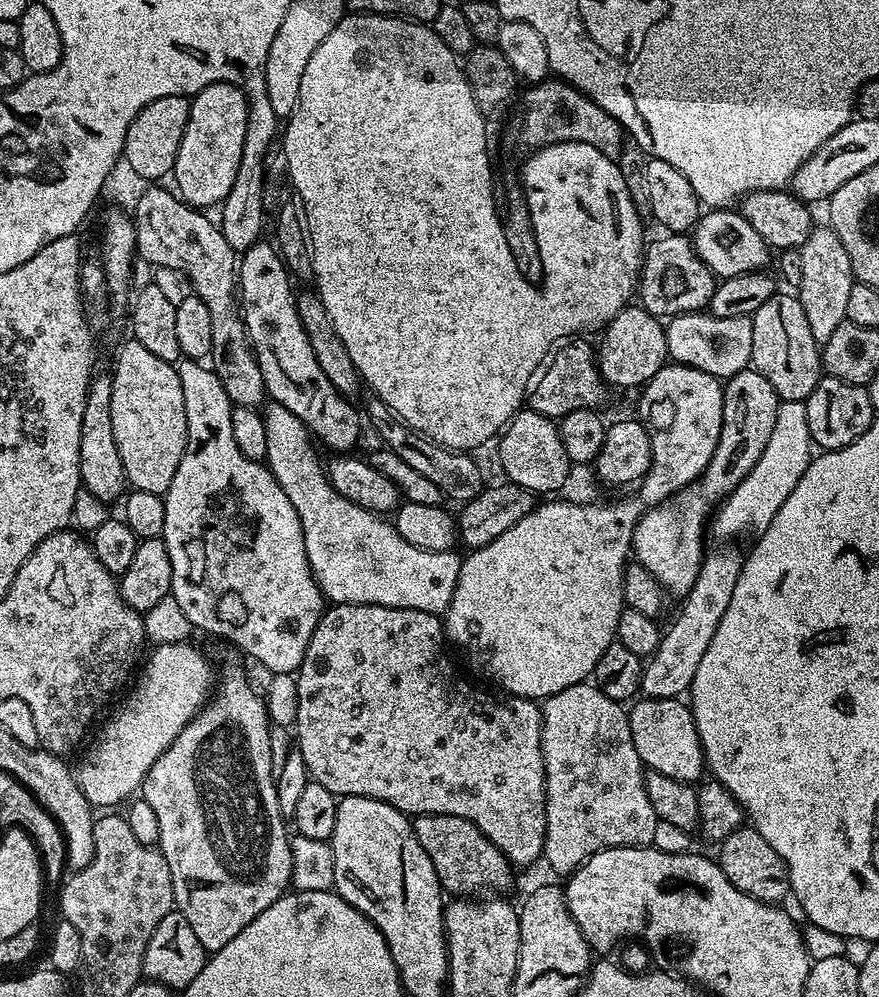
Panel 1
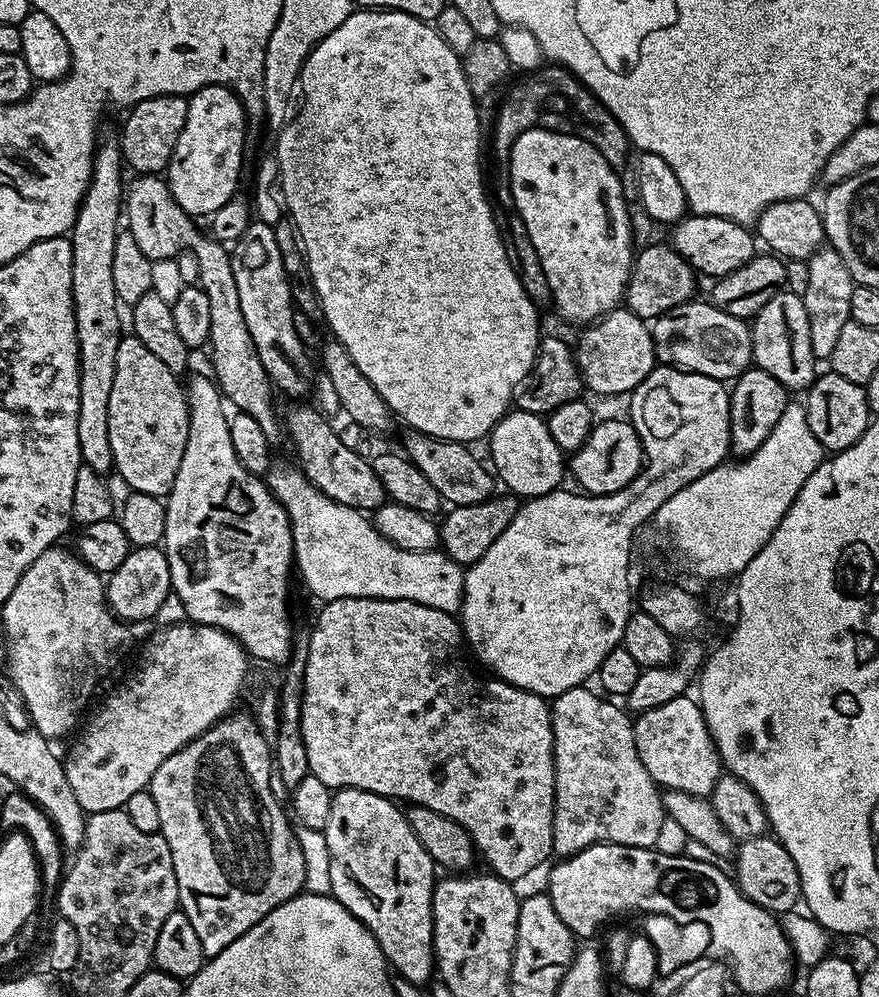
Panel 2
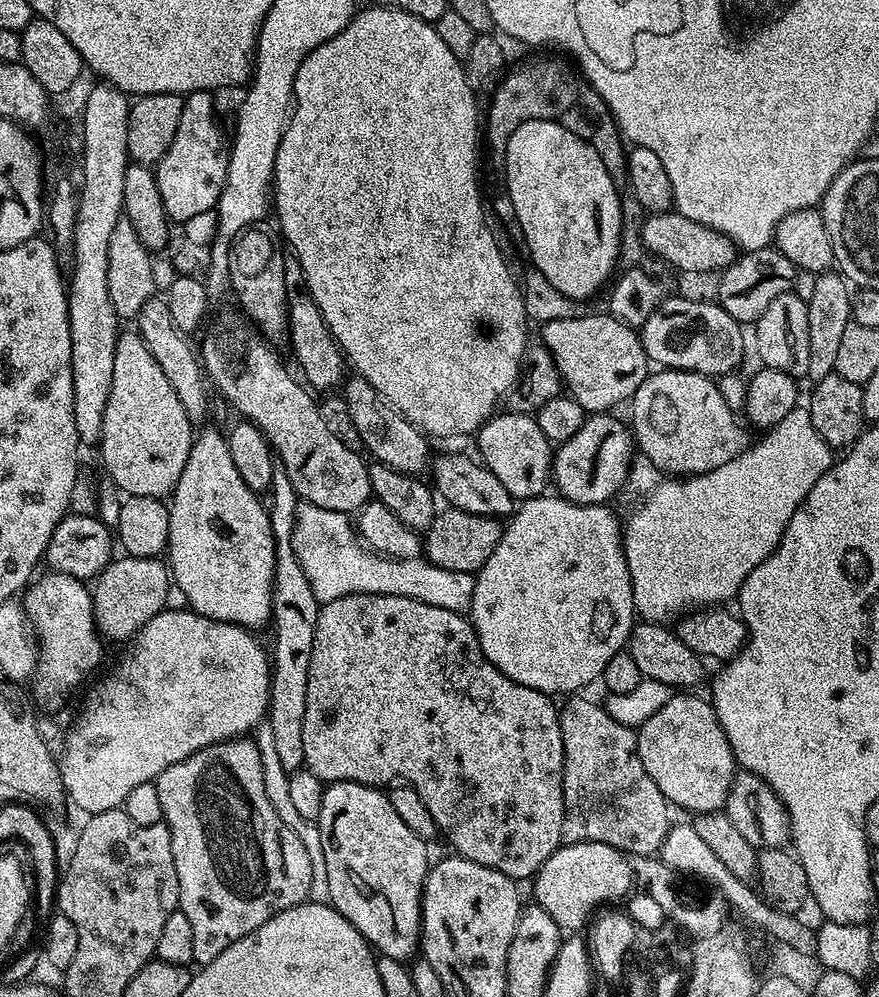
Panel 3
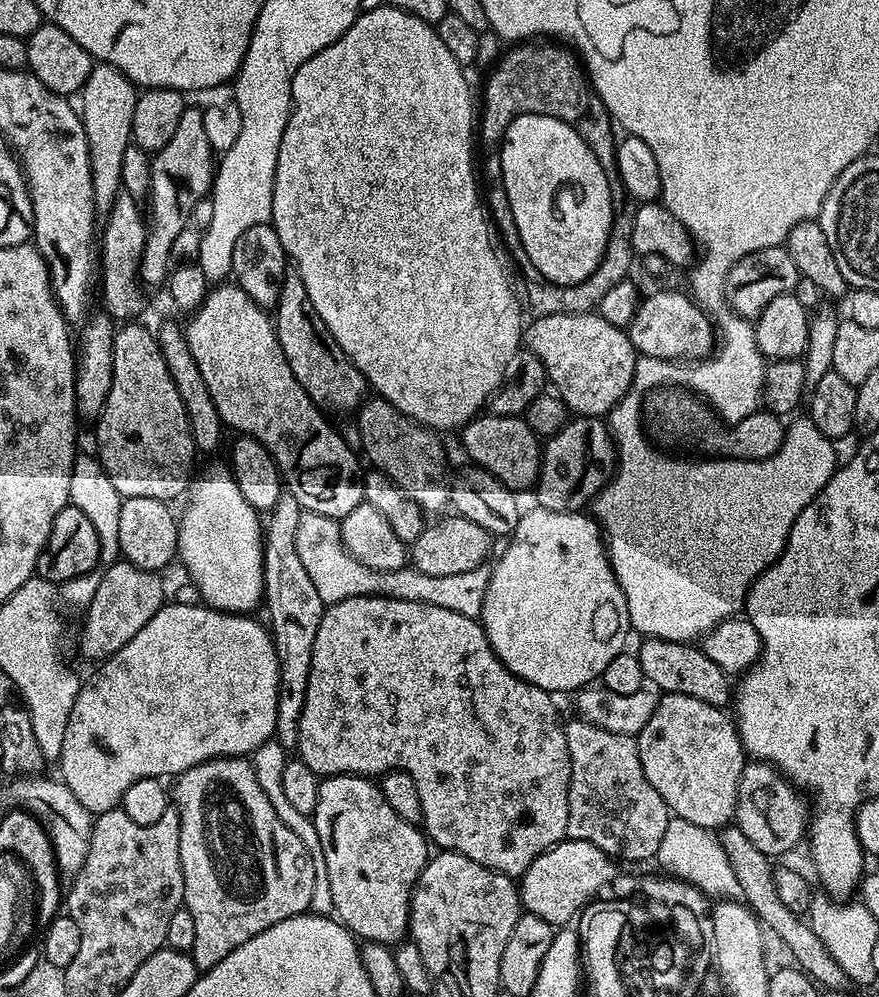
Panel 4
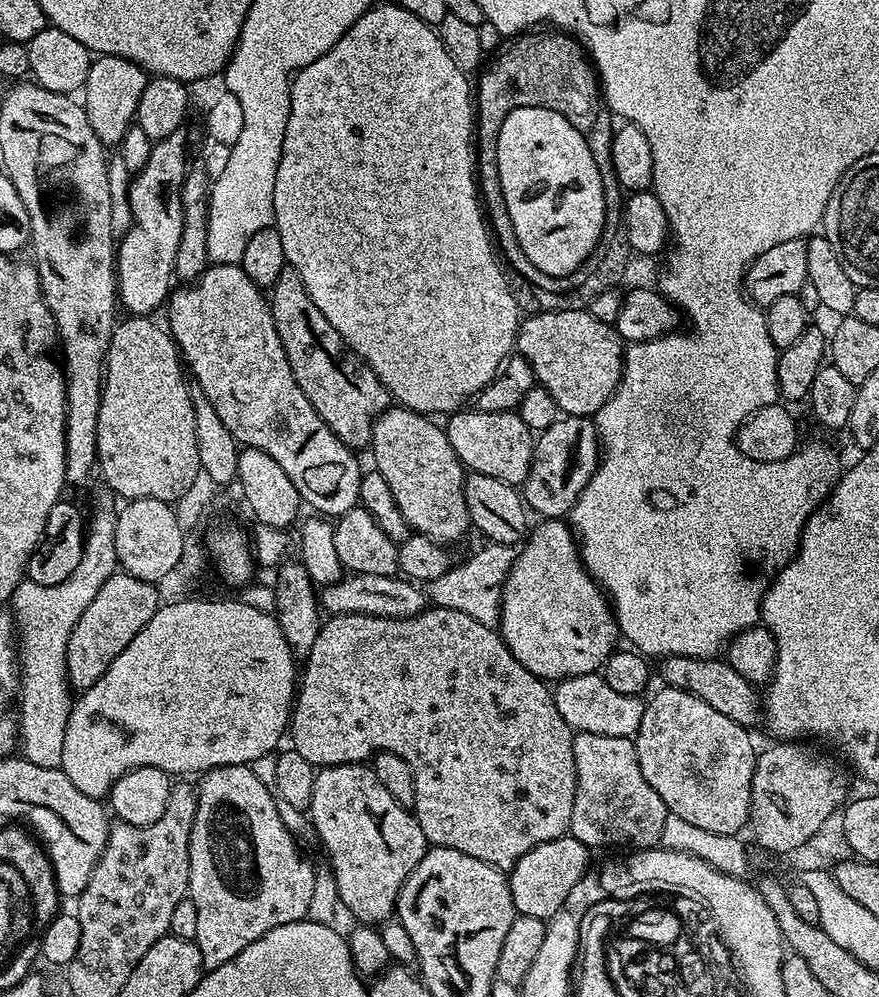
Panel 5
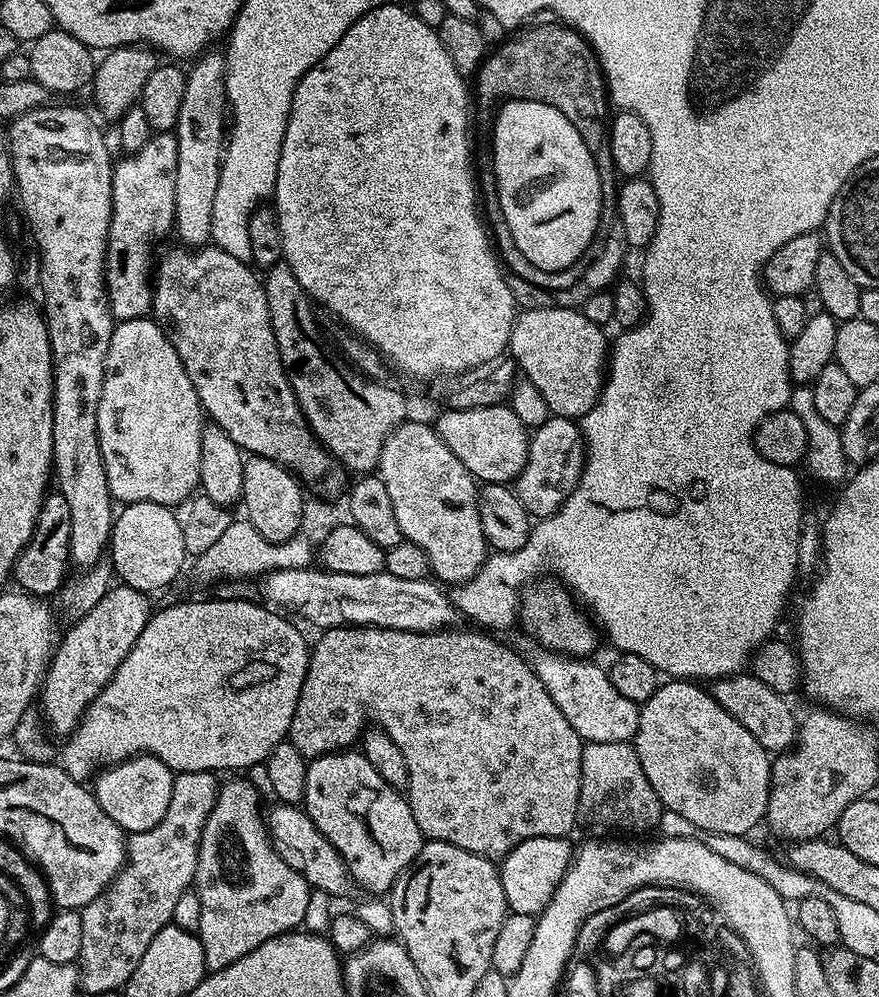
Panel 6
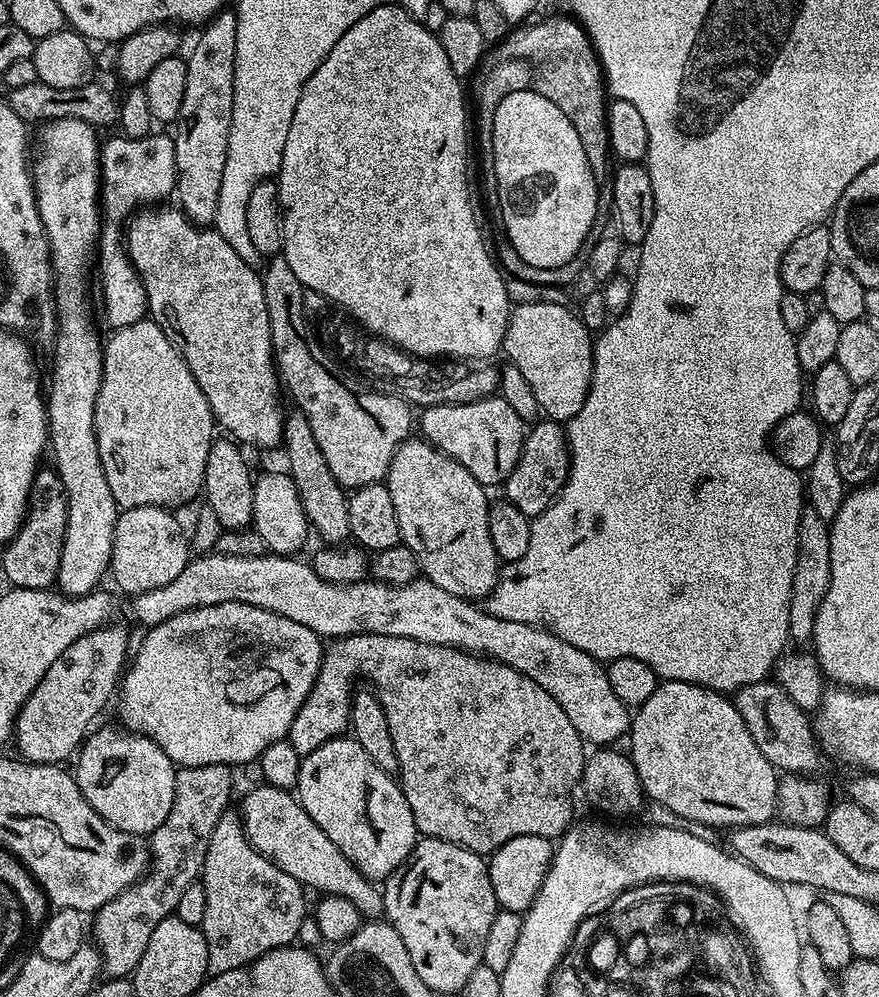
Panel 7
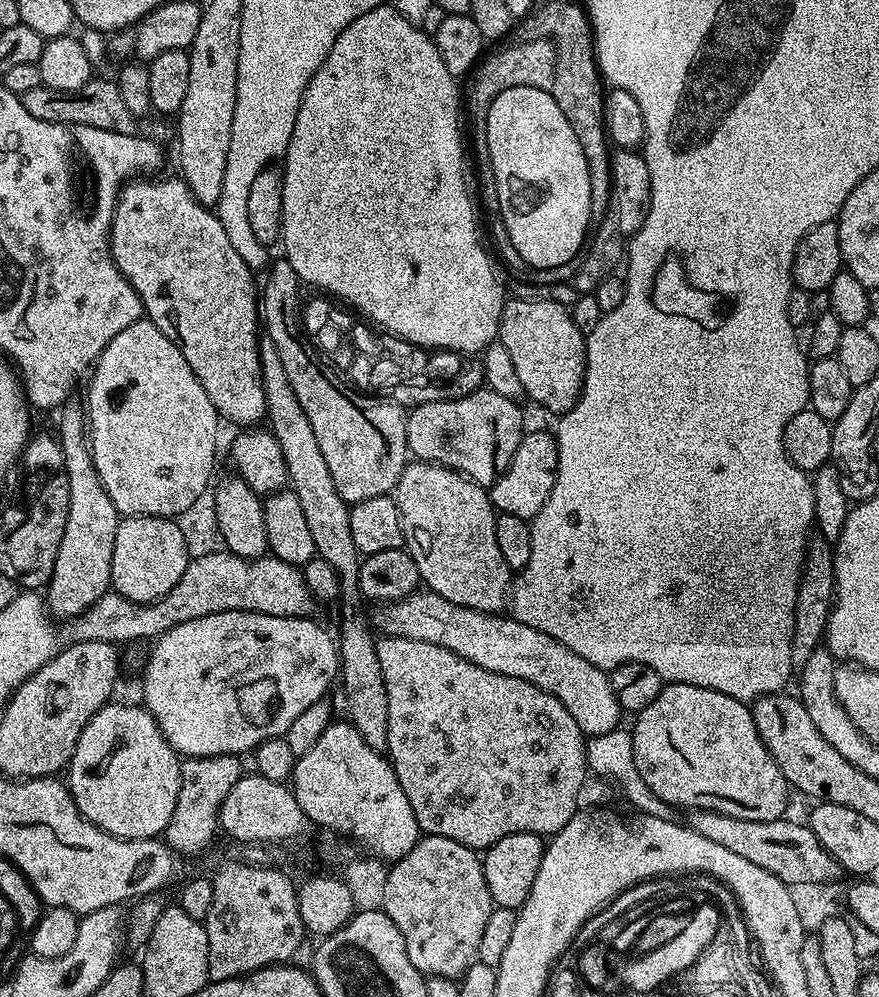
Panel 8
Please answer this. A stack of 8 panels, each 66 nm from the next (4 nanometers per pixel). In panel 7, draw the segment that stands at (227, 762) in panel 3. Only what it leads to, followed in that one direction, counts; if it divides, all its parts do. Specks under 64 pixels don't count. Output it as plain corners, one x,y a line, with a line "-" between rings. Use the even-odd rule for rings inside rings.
235,811
224,812
218,826
214,826
214,834
210,838
210,850
206,850
202,883
206,890
206,918
202,931
208,951
209,977
226,974
226,970
238,970
262,958
262,954
270,950
289,947
297,939
299,927
306,917
304,911
306,889
294,878
290,878
286,870
282,870
272,860
267,860
249,842
243,819

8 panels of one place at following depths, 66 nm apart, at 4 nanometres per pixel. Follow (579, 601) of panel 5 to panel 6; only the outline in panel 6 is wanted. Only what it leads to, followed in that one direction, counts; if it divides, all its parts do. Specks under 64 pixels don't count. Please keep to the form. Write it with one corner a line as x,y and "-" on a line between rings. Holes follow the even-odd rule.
552,578
541,579
523,589
518,600
518,624
524,627
526,635
533,636
540,643
537,645
541,649
550,652
573,658
588,658
596,648
597,625
581,611
572,593

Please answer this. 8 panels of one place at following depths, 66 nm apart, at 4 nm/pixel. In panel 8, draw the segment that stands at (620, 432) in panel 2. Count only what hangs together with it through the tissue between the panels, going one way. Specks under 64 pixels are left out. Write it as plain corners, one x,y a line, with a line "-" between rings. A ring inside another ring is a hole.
525,431
524,437
518,442
518,450
514,450
514,458
510,458
510,466
506,466
503,474
490,485
492,507
497,513
514,514
531,522
538,510
542,510
546,498
550,498
557,470
558,446
555,435
551,431

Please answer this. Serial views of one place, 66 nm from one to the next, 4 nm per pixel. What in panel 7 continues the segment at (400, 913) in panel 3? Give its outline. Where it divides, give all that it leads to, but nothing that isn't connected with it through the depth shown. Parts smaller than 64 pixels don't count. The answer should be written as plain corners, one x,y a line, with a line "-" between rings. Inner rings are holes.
351,735
335,736
330,742
318,746
309,756
303,757
300,762
295,791
298,793
300,805
326,830
326,838
346,854
346,858
352,860
352,864
363,876
369,878
387,878
393,872
403,868
404,861
412,853
416,846
418,833
416,831
416,819
412,813
413,801
406,798
406,794
400,788
397,777
393,773
382,770
362,750
358,741

